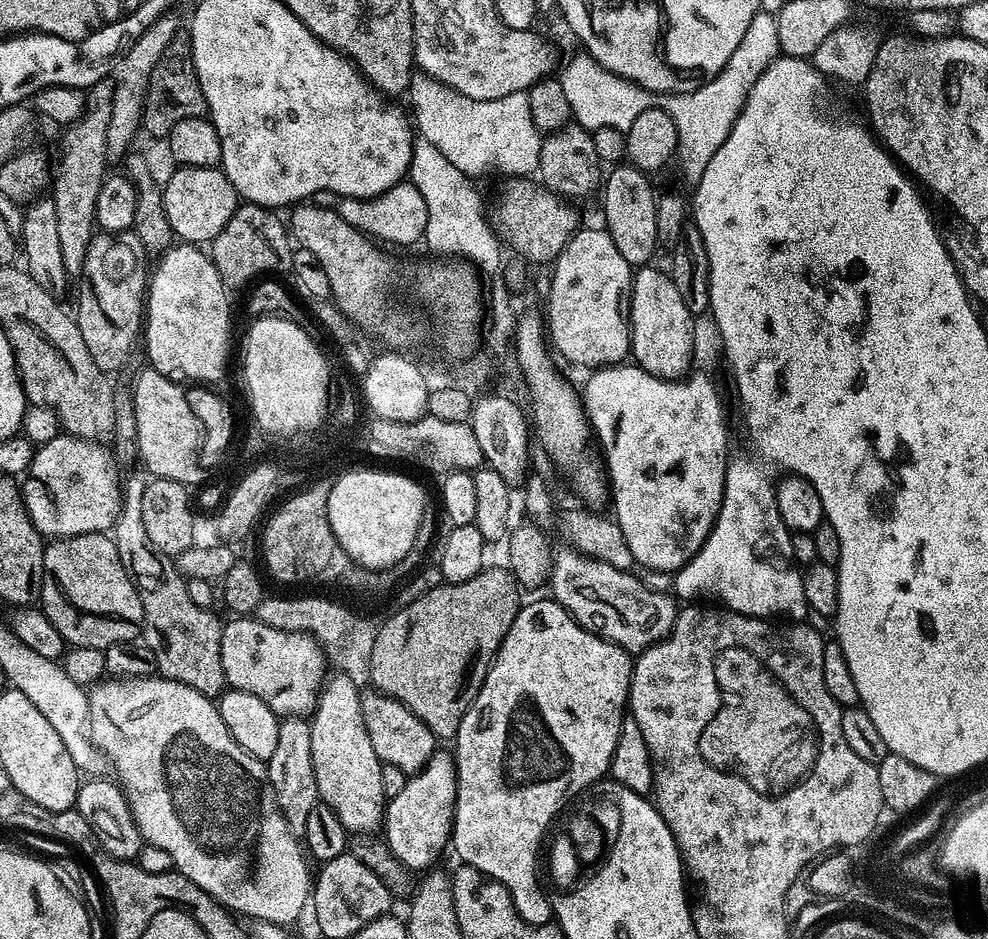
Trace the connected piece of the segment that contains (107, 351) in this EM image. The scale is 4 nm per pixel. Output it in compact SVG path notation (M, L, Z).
M134 231L119 234L93 235L90 246L86 250L84 271L80 284L80 305L74 308L76 325L82 330L82 339L86 342L86 350L90 350L90 358L106 374L113 374L128 360L128 351L132 343L142 334L142 321L146 311L146 253Z

